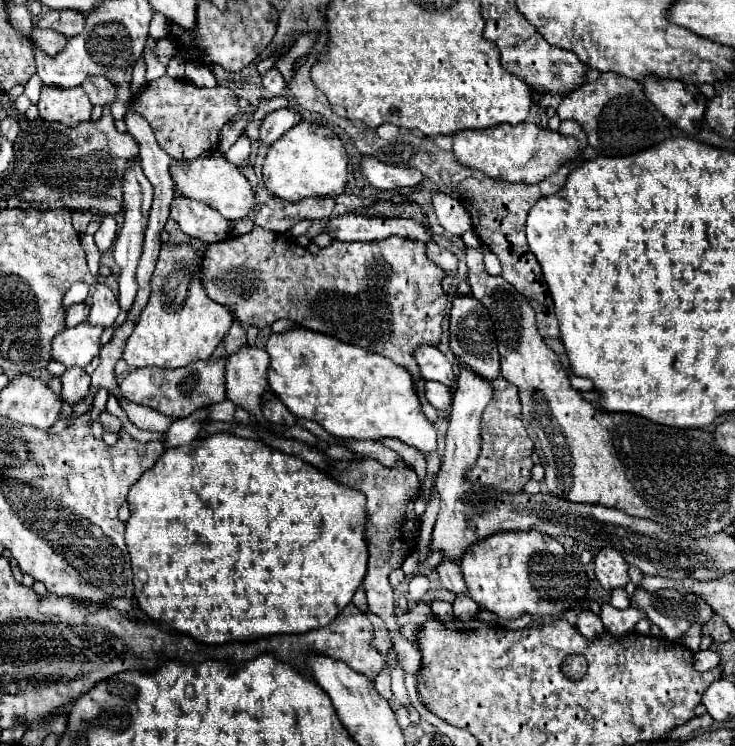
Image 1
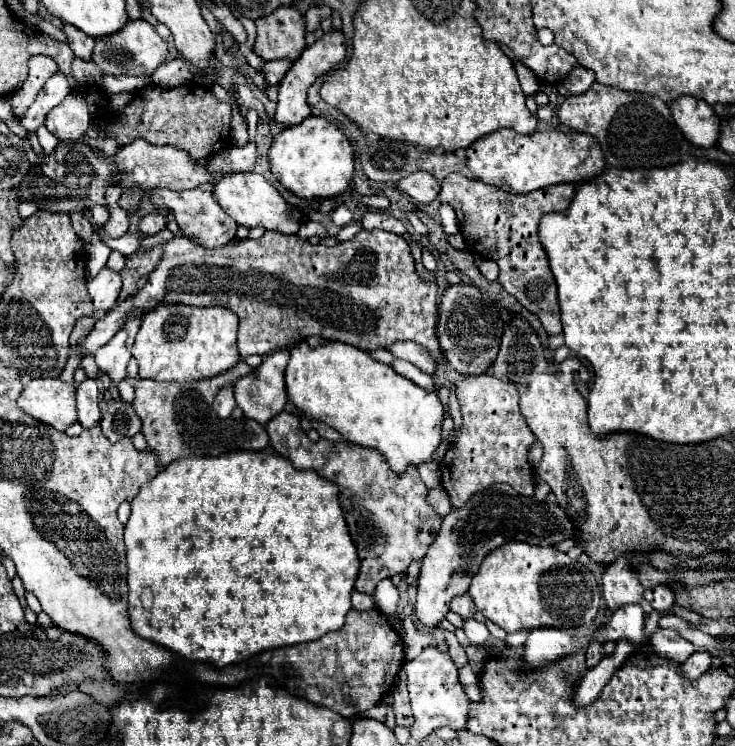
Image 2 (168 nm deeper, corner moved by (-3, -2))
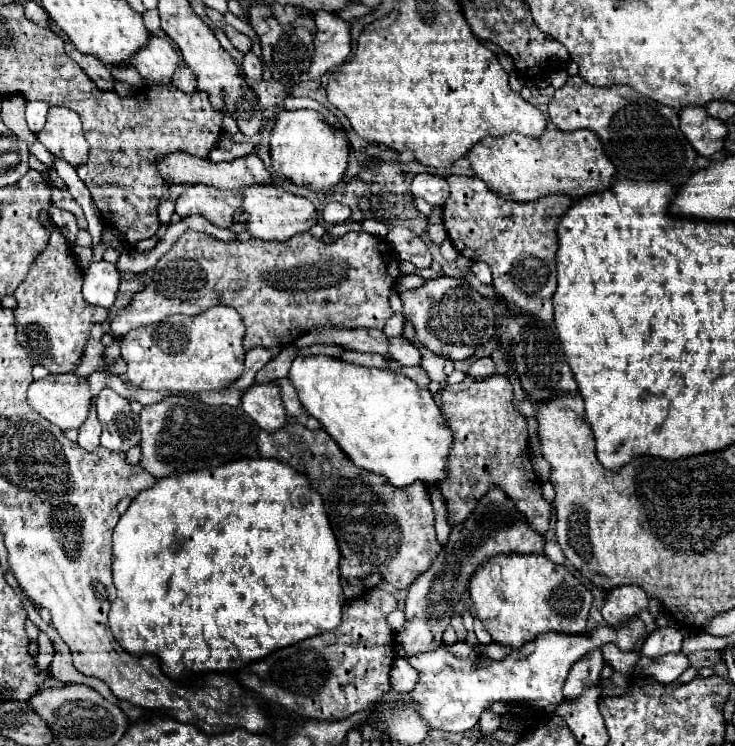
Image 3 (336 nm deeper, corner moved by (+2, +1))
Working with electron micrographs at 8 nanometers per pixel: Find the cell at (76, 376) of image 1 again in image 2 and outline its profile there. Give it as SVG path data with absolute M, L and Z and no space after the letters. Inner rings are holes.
M86 379L84 383L78 385L78 395L76 395L76 401L78 401L78 423L84 427L84 429L92 429L100 423L102 419L102 413L100 413L100 407L98 407L98 385L94 379Z

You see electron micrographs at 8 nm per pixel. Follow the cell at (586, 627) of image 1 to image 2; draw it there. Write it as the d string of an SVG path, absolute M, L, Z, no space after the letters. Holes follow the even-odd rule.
M596 641L590 643L590 647L588 647L588 651L586 651L586 667L588 667L588 669L596 667L596 665L600 663L602 657L604 657L604 649L602 649L602 645L598 645Z

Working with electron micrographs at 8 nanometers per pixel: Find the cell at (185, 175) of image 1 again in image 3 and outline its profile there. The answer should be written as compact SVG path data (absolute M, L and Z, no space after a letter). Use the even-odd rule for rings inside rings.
M273 184L265 186L243 186L241 188L241 214L245 214L245 230L259 240L287 240L289 236L295 236L297 232L309 232L309 228L317 222L317 210L315 206L297 194L285 192L283 188L277 188Z

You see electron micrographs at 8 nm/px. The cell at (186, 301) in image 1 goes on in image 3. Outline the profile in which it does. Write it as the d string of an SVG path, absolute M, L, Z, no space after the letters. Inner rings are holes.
M213 306L197 316L169 316L159 326L131 330L121 340L127 378L133 386L143 390L221 390L243 374L243 334L243 318L229 306Z

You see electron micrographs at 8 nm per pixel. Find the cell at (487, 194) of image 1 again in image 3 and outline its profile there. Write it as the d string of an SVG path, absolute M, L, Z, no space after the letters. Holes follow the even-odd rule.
M451 174L445 180L451 186L451 194L443 206L443 224L457 252L469 260L487 262L493 272L493 286L501 298L551 324L551 298L557 286L557 238L553 230L557 218L573 200L563 194L547 194L533 202L513 202L493 194L477 176Z

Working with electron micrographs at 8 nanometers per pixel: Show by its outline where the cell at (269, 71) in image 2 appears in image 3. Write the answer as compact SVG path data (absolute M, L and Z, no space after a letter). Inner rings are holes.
M247 52L243 58L243 72L249 82L263 80L263 62L253 52Z

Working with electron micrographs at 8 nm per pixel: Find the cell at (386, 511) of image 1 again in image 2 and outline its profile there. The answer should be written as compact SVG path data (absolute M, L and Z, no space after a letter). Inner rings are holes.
M282 411L280 415L276 415L268 425L266 425L268 437L270 437L270 447L282 455L288 457L290 463L296 469L312 469L316 473L320 473L322 477L330 479L332 483L338 485L338 499L340 499L340 507L344 511L346 517L346 525L350 531L350 537L356 545L358 551L358 559L360 559L360 571L358 571L358 579L354 583L354 587L362 593L372 595L376 583L384 577L394 577L400 573L406 573L406 569L410 567L412 561L420 561L430 543L434 543L440 525L442 525L442 517L438 513L434 513L434 509L428 505L426 497L428 497L428 487L422 483L418 469L416 467L408 467L408 471L398 477L388 463L382 459L382 455L374 449L362 449L358 445L340 441L340 443L332 443L324 439L324 451L310 451L310 447L314 447L314 441L308 439L308 435L304 433L300 419L288 411Z

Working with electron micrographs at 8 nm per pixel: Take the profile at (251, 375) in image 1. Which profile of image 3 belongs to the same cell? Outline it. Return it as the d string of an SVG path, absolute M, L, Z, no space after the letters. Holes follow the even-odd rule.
M263 382L249 386L243 392L241 406L267 432L273 432L287 422L277 382Z

